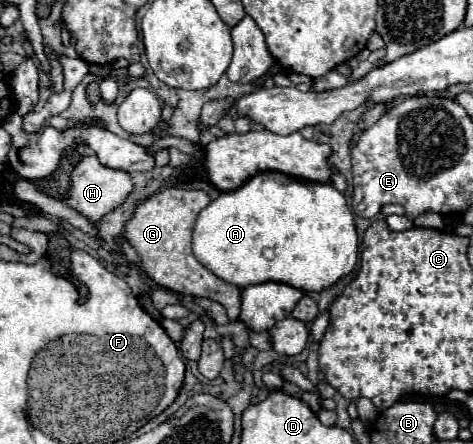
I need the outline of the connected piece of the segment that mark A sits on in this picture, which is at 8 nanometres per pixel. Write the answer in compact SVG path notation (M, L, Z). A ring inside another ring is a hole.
M261 172L241 188L221 192L205 206L193 228L193 254L215 276L239 288L263 282L283 282L305 292L321 292L347 276L357 264L357 230L345 196L333 184L309 182L283 172Z

